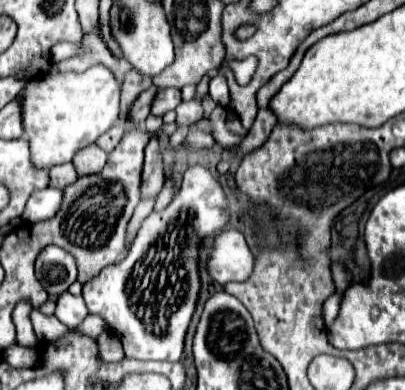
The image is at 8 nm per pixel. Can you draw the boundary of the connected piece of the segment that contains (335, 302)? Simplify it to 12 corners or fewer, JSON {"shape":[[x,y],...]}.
{"shape":[[334,294],[324,302],[326,326],[336,318],[342,298]]}

